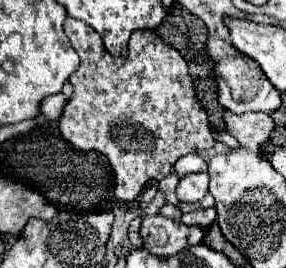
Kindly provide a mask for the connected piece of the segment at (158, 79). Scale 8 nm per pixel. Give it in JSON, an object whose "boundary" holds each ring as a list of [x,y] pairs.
{"boundary":[[[67,17],[63,31],[69,37],[77,55],[81,57],[81,65],[69,77],[75,91],[73,97],[67,101],[67,107],[59,119],[59,131],[75,147],[105,155],[115,173],[113,195],[117,199],[121,201],[135,199],[149,185],[149,181],[153,179],[159,181],[167,177],[173,171],[173,165],[179,157],[195,151],[207,151],[215,145],[207,113],[195,97],[187,61],[181,57],[179,51],[163,43],[155,31],[139,29],[137,33],[133,33],[127,57],[111,57],[105,51],[99,33],[93,27],[85,25],[83,21]]]}

